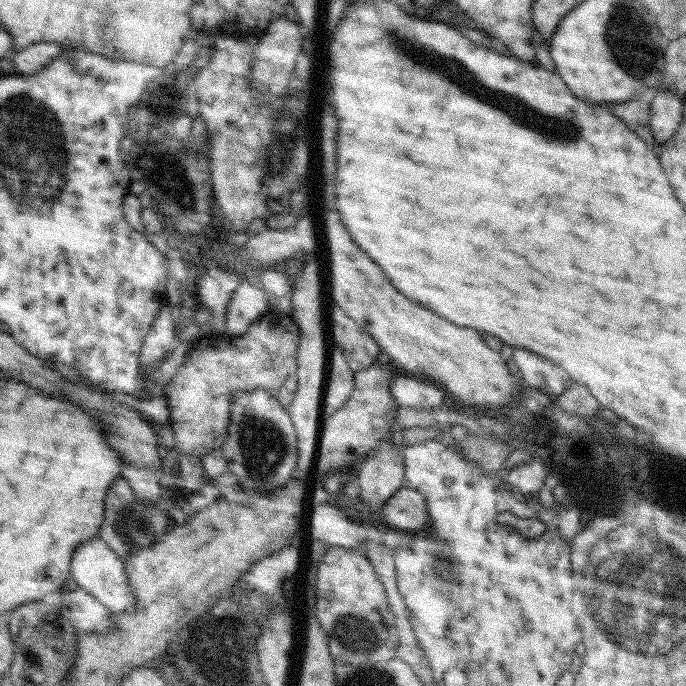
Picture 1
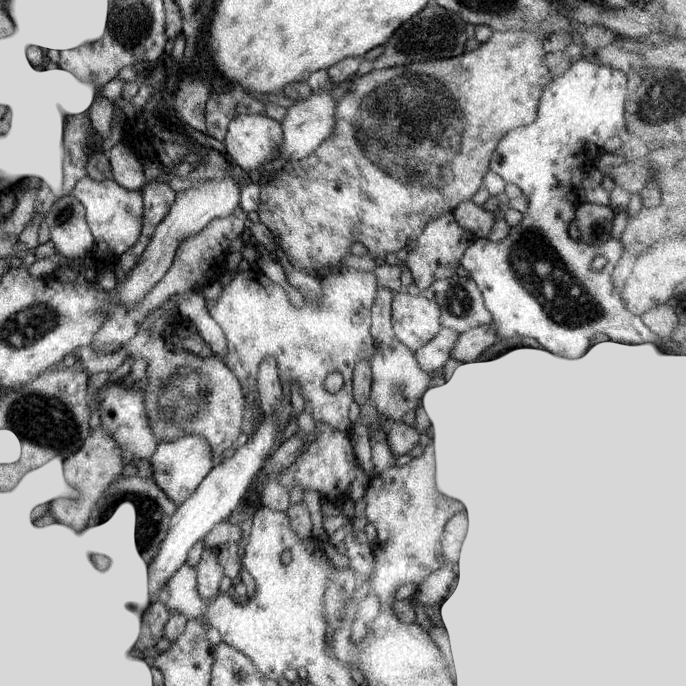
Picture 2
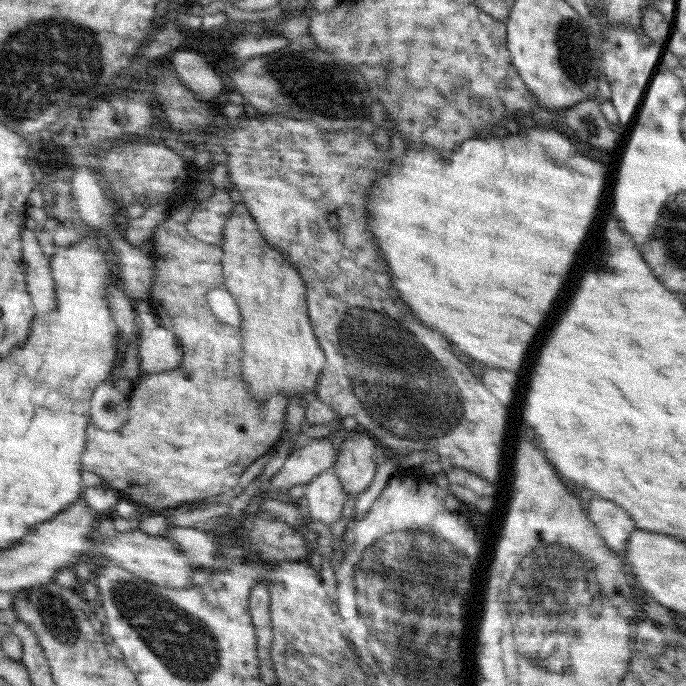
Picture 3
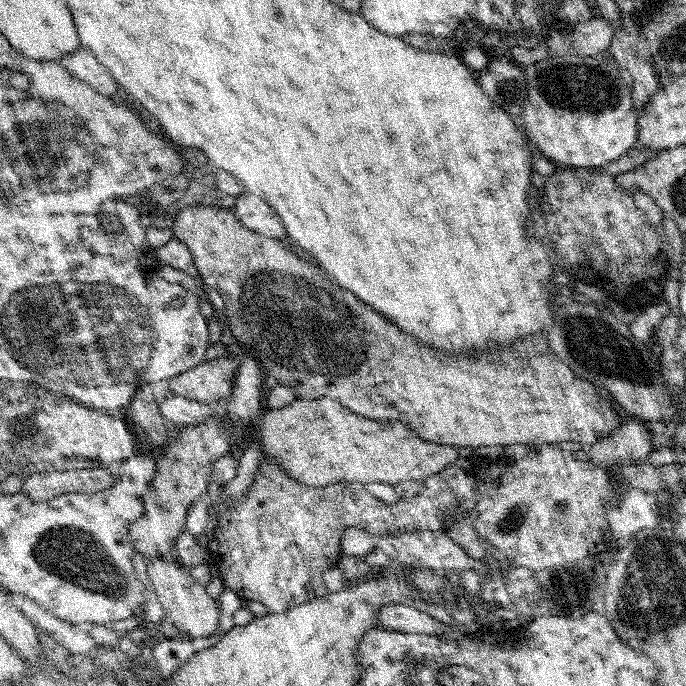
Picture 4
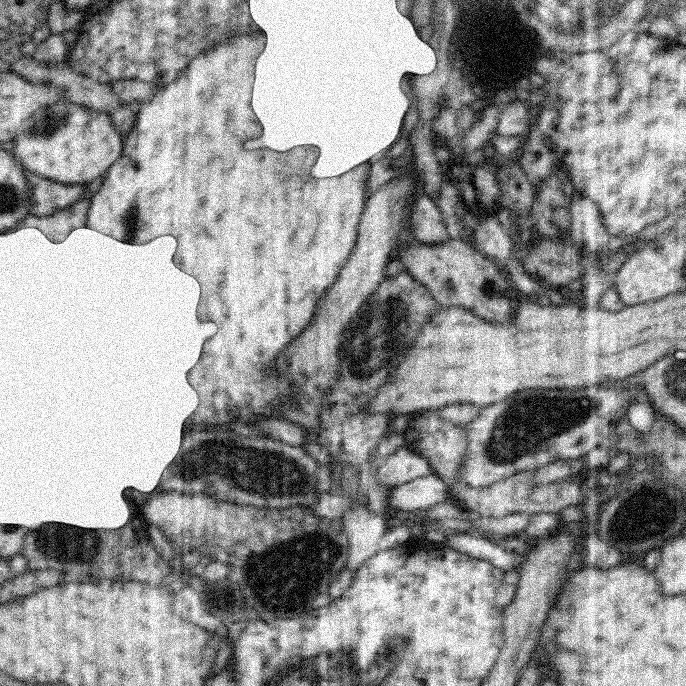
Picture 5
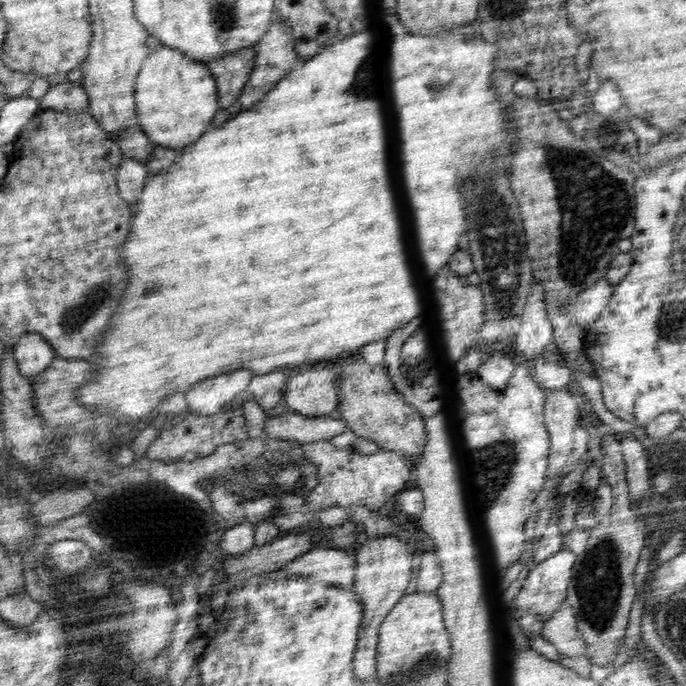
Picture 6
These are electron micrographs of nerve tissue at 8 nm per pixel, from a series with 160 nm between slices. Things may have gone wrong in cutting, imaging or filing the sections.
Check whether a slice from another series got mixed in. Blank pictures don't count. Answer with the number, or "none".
2

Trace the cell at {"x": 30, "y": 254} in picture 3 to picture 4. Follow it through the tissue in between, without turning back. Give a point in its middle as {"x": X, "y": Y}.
{"x": 401, "y": 617}

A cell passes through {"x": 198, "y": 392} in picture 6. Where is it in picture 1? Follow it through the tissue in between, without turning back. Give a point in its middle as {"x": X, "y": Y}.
{"x": 542, "y": 375}

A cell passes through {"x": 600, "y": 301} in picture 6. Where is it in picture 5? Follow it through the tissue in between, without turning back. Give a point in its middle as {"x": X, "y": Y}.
{"x": 364, "y": 527}

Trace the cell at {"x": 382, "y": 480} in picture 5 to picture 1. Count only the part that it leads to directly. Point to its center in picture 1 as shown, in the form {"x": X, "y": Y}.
{"x": 250, "y": 303}

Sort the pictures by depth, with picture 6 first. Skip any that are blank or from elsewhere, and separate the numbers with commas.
6, 5, 1, 4, 3

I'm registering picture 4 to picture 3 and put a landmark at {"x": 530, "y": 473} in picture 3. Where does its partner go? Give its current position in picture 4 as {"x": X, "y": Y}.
{"x": 160, "y": 156}

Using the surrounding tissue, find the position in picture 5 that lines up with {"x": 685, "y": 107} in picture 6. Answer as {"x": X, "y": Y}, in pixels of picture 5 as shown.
{"x": 204, "y": 680}

